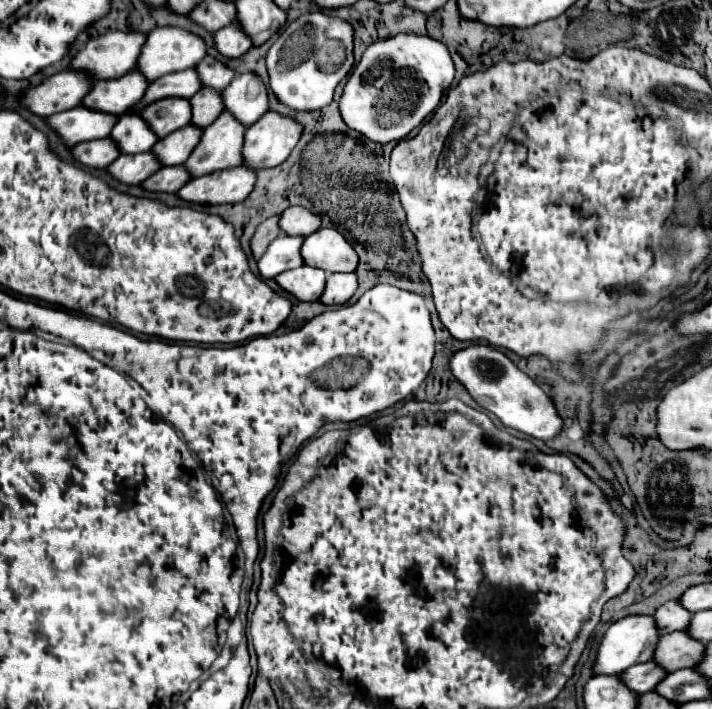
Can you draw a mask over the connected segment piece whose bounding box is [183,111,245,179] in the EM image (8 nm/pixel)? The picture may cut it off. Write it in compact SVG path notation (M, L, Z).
M223 111L209 127L203 129L201 141L183 163L191 179L241 165L243 135L245 127L237 125L237 121Z

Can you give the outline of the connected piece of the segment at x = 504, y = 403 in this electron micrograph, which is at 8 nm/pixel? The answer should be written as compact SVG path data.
M473 343L473 345L469 345L469 347L465 347L465 349L457 351L457 353L453 353L453 355L449 357L449 363L447 363L447 365L449 365L451 375L469 391L469 395L471 395L483 409L487 409L489 413L493 413L495 417L499 417L499 421L501 421L505 427L511 427L511 429L515 429L515 431L519 431L519 433L525 433L525 435L535 437L535 439L541 439L541 441L549 441L549 439L553 439L557 433L561 433L561 429L563 429L563 419L561 419L561 415L557 413L553 401L543 393L543 389L541 389L529 375L525 375L523 371L519 371L517 365L515 365L507 355L503 355L501 351L497 351L495 347L483 345L483 343Z

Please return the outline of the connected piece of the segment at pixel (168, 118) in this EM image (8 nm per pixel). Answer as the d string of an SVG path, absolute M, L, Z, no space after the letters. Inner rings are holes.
M161 99L153 105L147 105L141 111L143 121L149 125L149 129L163 139L165 135L189 125L189 101L185 99Z

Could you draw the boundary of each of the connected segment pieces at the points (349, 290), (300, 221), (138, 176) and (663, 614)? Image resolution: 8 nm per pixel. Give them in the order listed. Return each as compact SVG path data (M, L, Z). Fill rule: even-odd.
M329 273L327 285L319 297L319 303L345 305L355 291L357 291L357 275L355 273Z
M289 207L281 213L279 227L287 235L307 237L307 235L315 233L321 227L321 217L307 211L305 207Z
M139 153L139 155L119 155L109 167L107 173L117 179L119 183L125 185L137 185L141 181L145 181L145 177L153 175L157 169L161 169L161 165L155 161L153 153Z
M669 601L669 603L661 605L653 615L659 635L673 633L673 631L685 631L691 617L693 615L685 613L685 609L681 609L681 605L677 605L677 601Z

